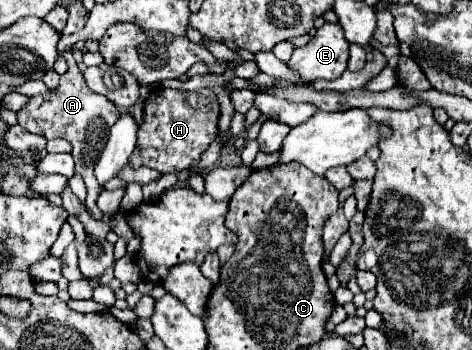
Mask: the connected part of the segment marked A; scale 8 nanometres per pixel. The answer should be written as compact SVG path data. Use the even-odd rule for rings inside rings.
M64 51L62 57L66 59L66 63L70 65L68 71L60 77L60 85L54 91L46 91L44 95L38 97L30 97L30 103L24 105L18 111L18 125L22 125L26 131L30 133L38 133L46 139L68 139L72 143L72 157L76 161L76 173L80 173L86 181L86 189L88 189L88 209L94 211L96 219L102 219L102 211L96 207L96 199L102 193L100 183L94 177L94 163L100 157L100 151L104 151L106 143L108 143L108 135L110 135L110 127L116 123L116 119L120 117L120 111L116 105L112 105L112 101L108 101L104 95L94 93L92 89L88 89L84 75L80 73L72 51Z

